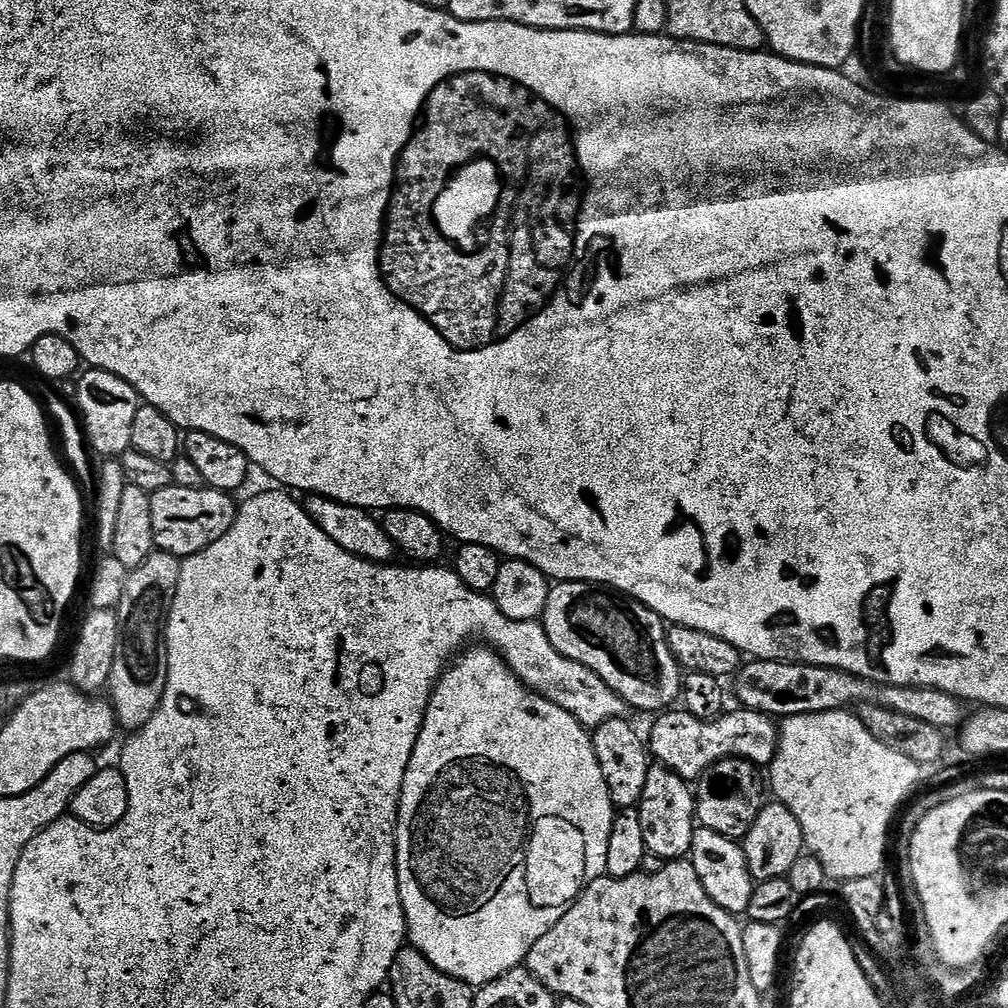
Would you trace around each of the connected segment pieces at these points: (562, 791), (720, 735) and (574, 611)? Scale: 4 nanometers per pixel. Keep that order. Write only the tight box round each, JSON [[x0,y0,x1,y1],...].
[[396,646,617,986],[650,710,780,782],[542,580,682,714]]

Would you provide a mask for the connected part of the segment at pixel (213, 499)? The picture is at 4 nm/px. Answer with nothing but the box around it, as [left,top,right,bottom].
[150,488,238,558]

